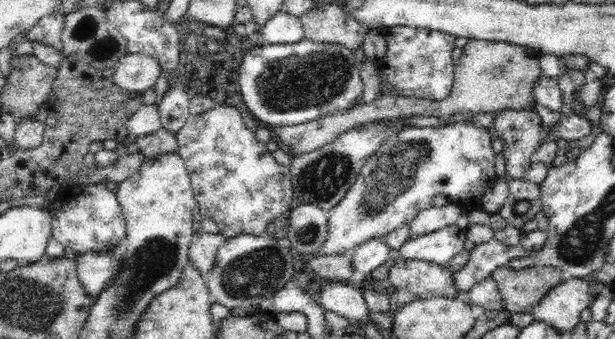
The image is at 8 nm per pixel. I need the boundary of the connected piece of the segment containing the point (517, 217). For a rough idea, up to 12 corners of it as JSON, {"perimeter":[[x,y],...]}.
{"perimeter":[[524,178],[508,183],[500,215],[521,229],[543,203],[540,186]]}

